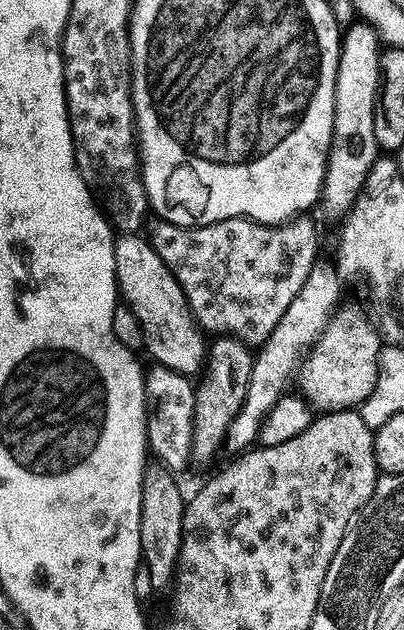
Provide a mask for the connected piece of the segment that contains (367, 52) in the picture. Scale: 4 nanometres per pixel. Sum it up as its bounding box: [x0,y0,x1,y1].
[319,23,382,218]

